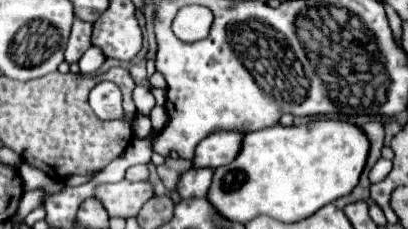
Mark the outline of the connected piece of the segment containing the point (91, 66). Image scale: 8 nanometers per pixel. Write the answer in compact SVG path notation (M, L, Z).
M91 46L79 60L79 66L81 66L81 72L83 74L91 74L98 70L105 61L105 56L101 50L97 50L95 46Z

